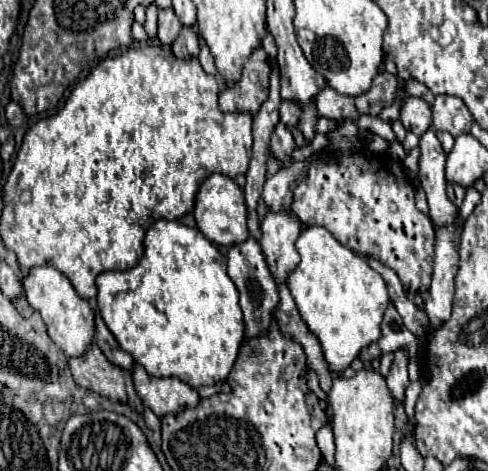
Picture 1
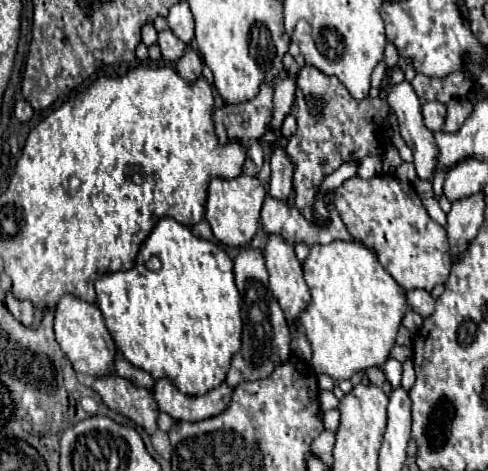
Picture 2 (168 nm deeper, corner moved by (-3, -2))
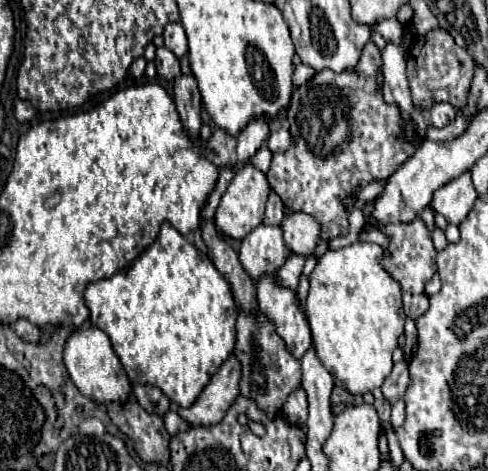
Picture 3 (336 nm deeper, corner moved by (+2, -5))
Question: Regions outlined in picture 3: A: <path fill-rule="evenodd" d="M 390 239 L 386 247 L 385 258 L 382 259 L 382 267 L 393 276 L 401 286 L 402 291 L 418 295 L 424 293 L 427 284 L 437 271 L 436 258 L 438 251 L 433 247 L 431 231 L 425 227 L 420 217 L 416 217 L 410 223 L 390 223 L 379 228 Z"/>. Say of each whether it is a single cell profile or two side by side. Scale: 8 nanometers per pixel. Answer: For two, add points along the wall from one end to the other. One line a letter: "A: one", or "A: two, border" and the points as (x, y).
A: one

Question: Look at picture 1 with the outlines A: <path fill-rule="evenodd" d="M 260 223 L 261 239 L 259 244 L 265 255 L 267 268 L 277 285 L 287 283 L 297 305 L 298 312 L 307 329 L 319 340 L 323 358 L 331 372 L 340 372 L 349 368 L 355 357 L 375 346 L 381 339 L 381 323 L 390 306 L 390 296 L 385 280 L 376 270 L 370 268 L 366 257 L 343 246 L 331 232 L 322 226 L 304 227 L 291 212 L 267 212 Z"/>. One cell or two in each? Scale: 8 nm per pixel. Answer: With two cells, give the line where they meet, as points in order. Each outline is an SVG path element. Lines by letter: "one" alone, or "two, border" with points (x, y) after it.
A: two, border (303, 226), (295, 240), (295, 248), (299, 260), (297, 265), (288, 274), (286, 282)

